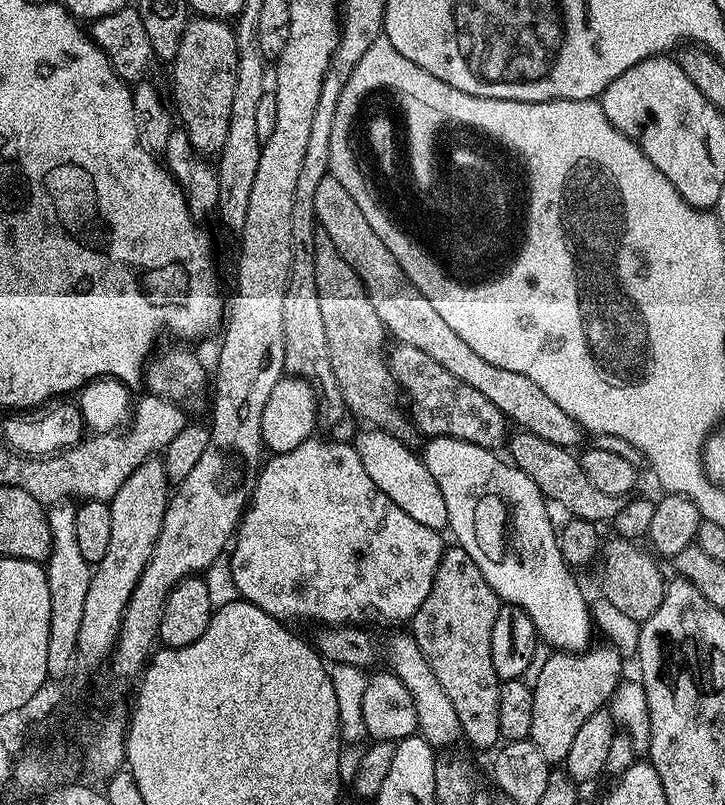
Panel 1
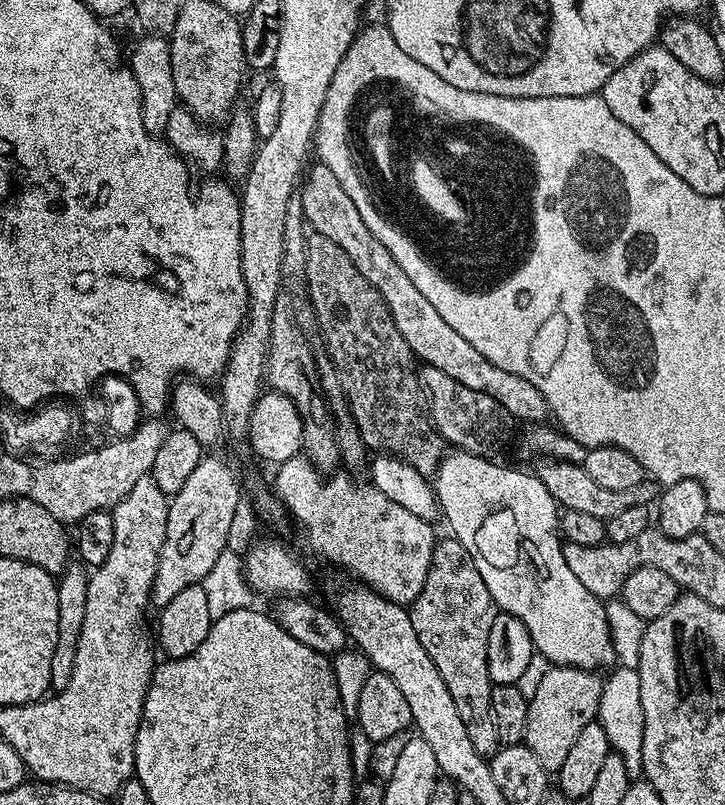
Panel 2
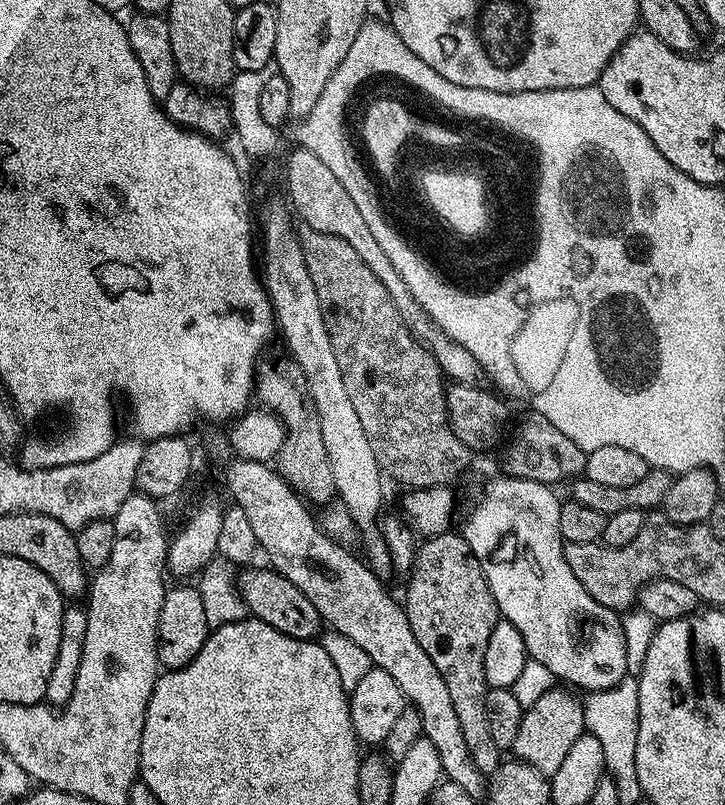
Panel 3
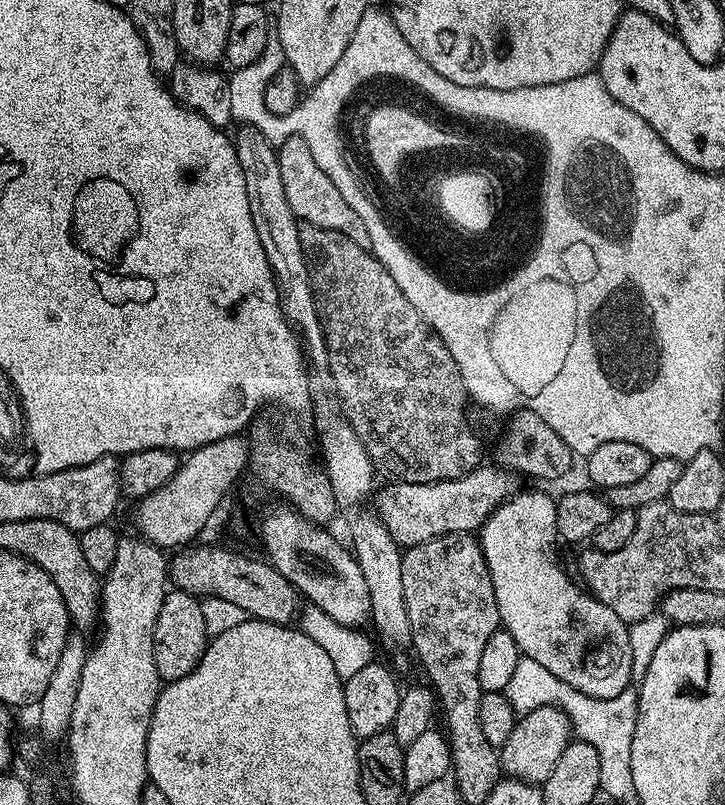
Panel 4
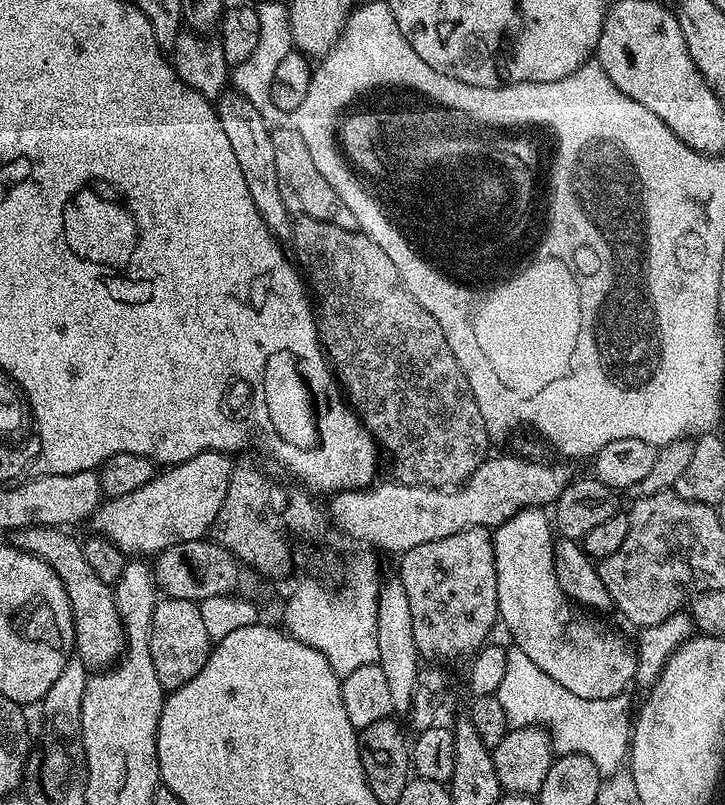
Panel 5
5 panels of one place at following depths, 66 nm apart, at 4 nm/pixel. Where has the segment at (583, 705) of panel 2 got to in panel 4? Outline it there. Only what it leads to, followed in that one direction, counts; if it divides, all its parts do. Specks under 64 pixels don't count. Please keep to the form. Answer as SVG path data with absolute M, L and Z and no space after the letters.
M542 706L538 710L523 713L517 719L514 730L510 730L510 738L506 738L506 742L498 749L503 775L513 780L524 780L527 784L544 785L546 778L550 778L550 773L558 763L558 758L562 758L562 750L566 750L566 746L573 739L573 736L572 724L560 708Z

